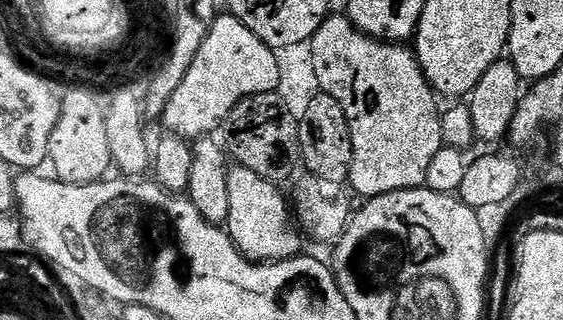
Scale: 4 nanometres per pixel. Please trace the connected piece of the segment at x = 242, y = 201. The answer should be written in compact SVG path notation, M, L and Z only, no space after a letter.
M234 164L225 174L229 208L227 232L235 247L248 261L286 261L302 252L303 237L295 224L290 202L277 189L280 188L274 182L263 179L263 175L255 175L255 171L247 171L247 167L242 165Z

